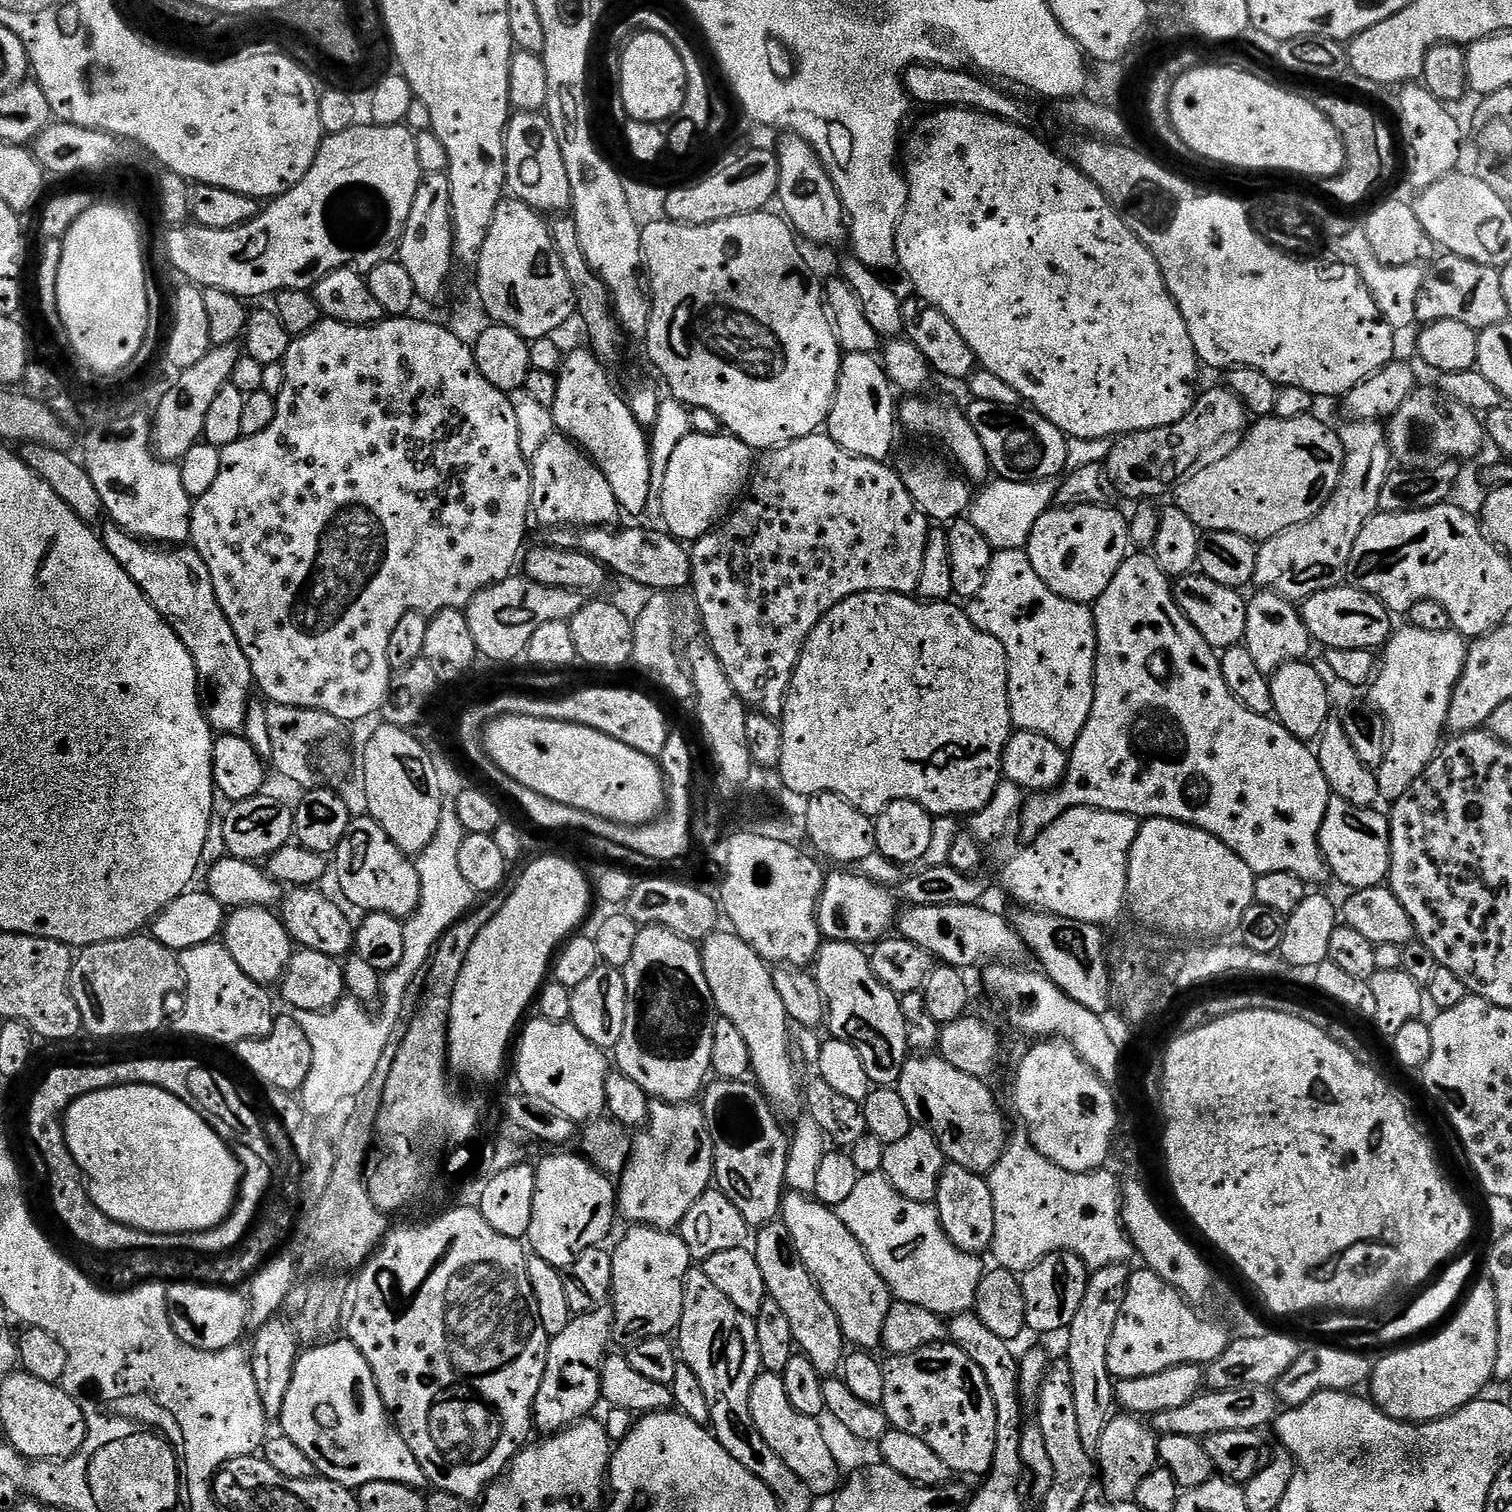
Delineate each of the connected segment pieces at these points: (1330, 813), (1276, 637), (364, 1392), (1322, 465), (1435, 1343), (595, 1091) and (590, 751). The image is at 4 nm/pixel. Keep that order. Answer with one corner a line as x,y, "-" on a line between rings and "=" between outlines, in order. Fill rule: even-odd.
1329,795
1328,809
1320,827
1320,853
1329,873
1337,876
1348,890
1379,888
1387,881
1390,866
1388,816
1375,807
1359,808
1342,798
=
1260,590
1256,597
1248,600
1246,610
1246,634
1243,645
1250,650
1250,658
1258,665
1262,674
1271,677
1284,664
1295,664
1303,661
1308,652
1308,647
1313,647
1314,641
1309,636
1304,619
1300,616
1300,609
1293,601
1277,592
=
335,1340
312,1346
309,1352
308,1349
301,1351
299,1360
291,1369
285,1404
278,1417
278,1423
284,1427
281,1428
283,1435
288,1436
290,1442
294,1442
294,1446
298,1446
298,1450
302,1450
306,1458
310,1458
310,1462
314,1462
317,1473
323,1479
338,1482
343,1488
358,1490
363,1484
385,1480
417,1490
423,1489
426,1481
422,1466
418,1466
414,1454
410,1454
410,1446
406,1446
406,1442
396,1431
393,1417
378,1394
378,1386
366,1358
362,1358
351,1340
=
1273,414
1257,419
1239,437
1238,443
1240,445
1230,449
1221,460
1214,461
1209,468
1193,471
1175,485
1175,507
1180,508
1201,532
1242,534
1242,538
1253,542
1269,540
1282,534
1282,530
1290,530
1290,526
1314,518
1314,514
1326,506
1342,478
1344,447
1339,431
1323,424
1316,414
1302,418
1278,418
=
1478,1280
1475,1281
1476,1289
1474,1284
1451,1319
1432,1334
1437,1336
1429,1335
1424,1338
1429,1340
1421,1339
1397,1347
1392,1350
1397,1352
1375,1361
1370,1377
1370,1399
1390,1418
1410,1424
1427,1424
1430,1420
1440,1420
1477,1399
1483,1393
1480,1391
1488,1383
1493,1383
1494,1354
1498,1350
1496,1299
1491,1280
=
533,1018
526,1024
524,1033
523,1028
519,1033
520,1049
516,1052
516,1076
524,1087
521,1089
529,1096
542,1098
542,1102
550,1102
553,1112
566,1118
577,1122
595,1121
605,1111
606,1104
610,1060
604,1057
607,1056
605,1049
594,1046
571,1022
559,1024
=
499,716
491,721
483,729
482,747
488,753
489,758
496,763
497,768
501,768
507,776
512,776
522,786
542,794
548,799
552,799
559,804
565,804
571,808
586,811
590,815
601,816
602,819
612,820
615,824
640,825
653,823
665,811
666,807
666,787
663,770
659,763
649,753
634,750
634,746
626,746
626,742
618,742
598,730
590,730
586,726
578,726
570,722
550,722
546,718
526,718
525,716

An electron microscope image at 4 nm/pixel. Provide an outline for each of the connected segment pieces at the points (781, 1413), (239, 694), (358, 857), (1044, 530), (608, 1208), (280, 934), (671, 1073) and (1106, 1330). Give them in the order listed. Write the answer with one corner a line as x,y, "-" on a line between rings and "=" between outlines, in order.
761,1371
750,1390
750,1414
758,1434
766,1438
766,1446
770,1446
770,1450
774,1450
774,1454
778,1454
778,1458
782,1458
782,1462
786,1462
786,1466
790,1466
790,1470
810,1486
813,1497
831,1497
839,1489
842,1475
836,1465
836,1456
820,1429
821,1421
815,1416
798,1414
798,1410
790,1406
783,1375
=
108,522
103,528
102,539
106,550
114,554
114,562
126,570
128,577
140,587
140,592
146,594
154,610
158,610
158,614
162,614
164,621
176,631
182,646
190,650
200,683
200,707
213,733
239,733
246,722
250,703
248,695
254,692
254,681
250,662
246,654
242,654
242,646
238,646
234,626
230,626
222,606
218,606
206,562
202,562
191,546
176,546
169,550
159,544
142,541
117,524
=
367,814
353,815
352,821
346,826
346,834
334,853
334,872
336,868
336,880
340,883
340,892
356,908
361,908
361,913
377,912
378,914
390,914
397,918
407,918
416,911
422,886
418,878
415,859
409,853
404,852
382,830
377,820
=
1081,504
1056,506
1038,518
1028,538
1026,551
1038,578
1067,600
1095,605
1106,586
1118,574
1124,557
1129,555
1127,519
1115,512
1115,507
=
580,1154
548,1156
535,1169
534,1210
526,1244
538,1258
546,1258
550,1266
563,1270
569,1268
582,1250
605,1243
612,1219
618,1216
617,1189
609,1177
=
258,906
238,908
225,919
222,929
222,942
230,950
230,958
242,966
242,974
265,986
275,985
283,977
294,951
283,919
274,913
272,908
=
644,926
634,941
630,962
626,962
622,971
628,1005
626,1026
622,1026
622,1038
614,1049
615,1067
630,1081
636,1082
652,1100
663,1100
666,1104
695,1101
703,1093
712,1070
710,1054
714,1051
714,1022
718,1018
710,994
710,982
706,982
700,948
669,928
=
1124,1262
1097,1268
1089,1275
1086,1298
1074,1314
1074,1322
1066,1330
1068,1348
1064,1358
1074,1375
1072,1388
1075,1390
1075,1406
1078,1408
1078,1424
1083,1432
1083,1442
1091,1445
1094,1438
1107,1424
1114,1404
1114,1380
1108,1374
1108,1347
1110,1334
1114,1334
1114,1322
1118,1322
1120,1307
1128,1289
1129,1265

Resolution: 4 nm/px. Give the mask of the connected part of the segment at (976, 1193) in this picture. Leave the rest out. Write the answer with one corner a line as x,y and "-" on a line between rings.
945,1163
938,1178
938,1190
934,1201
940,1225
960,1252
984,1254
994,1242
994,1198
990,1194
987,1179
979,1172
966,1170
966,1166

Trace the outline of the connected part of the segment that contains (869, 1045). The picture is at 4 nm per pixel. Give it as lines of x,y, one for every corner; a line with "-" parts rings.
829,940
821,943
814,961
814,975
826,1009
827,1035
833,1040
850,1042
858,1050
873,1085
892,1086
899,1081
902,1066
910,1056
909,1022
902,1014
901,997
878,982
868,958
869,953
861,945

